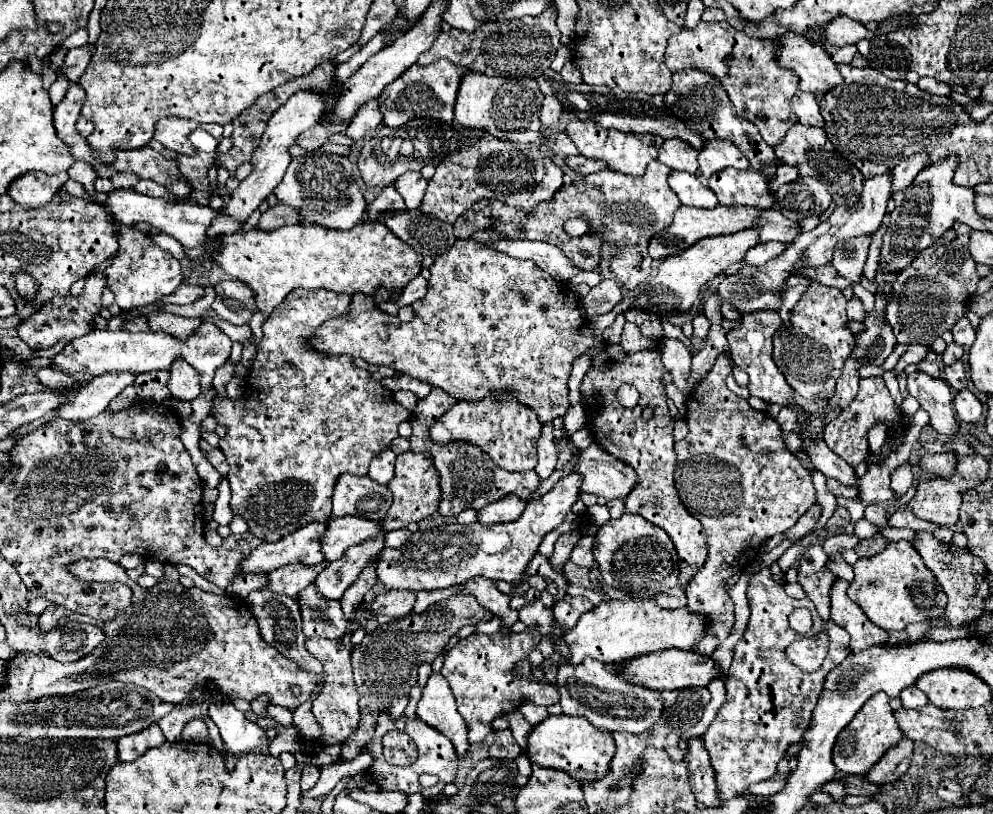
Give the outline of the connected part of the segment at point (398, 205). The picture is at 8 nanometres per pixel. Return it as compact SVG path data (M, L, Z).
M389 184L387 188L383 188L383 192L367 208L371 222L377 222L379 214L401 212L401 210L405 210L405 202L401 200L401 194L393 188L393 184Z

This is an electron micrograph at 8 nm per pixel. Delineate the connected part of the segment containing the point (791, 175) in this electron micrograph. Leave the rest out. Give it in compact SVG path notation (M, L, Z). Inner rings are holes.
M781 164L781 166L777 168L777 174L773 176L771 188L777 190L779 186L783 186L783 184L787 184L787 182L793 182L793 180L797 180L797 168L789 168L787 164Z

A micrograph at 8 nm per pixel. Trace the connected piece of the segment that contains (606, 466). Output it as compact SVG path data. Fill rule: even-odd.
M591 442L591 446L583 450L575 470L583 474L581 492L589 492L605 500L625 500L639 480L637 472L629 464L605 452L597 442Z

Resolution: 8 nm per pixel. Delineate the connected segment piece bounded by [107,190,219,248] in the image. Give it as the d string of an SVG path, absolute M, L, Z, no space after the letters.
M115 190L111 194L111 200L107 204L113 210L113 218L121 224L135 224L135 222L149 222L151 228L155 230L163 230L167 234L173 234L175 240L179 240L183 246L187 248L195 248L195 246L203 246L205 244L205 228L209 228L211 220L219 214L215 210L211 210L209 206L199 206L193 200L183 202L169 202L165 198L151 198L151 196L143 196L137 194L135 190Z

